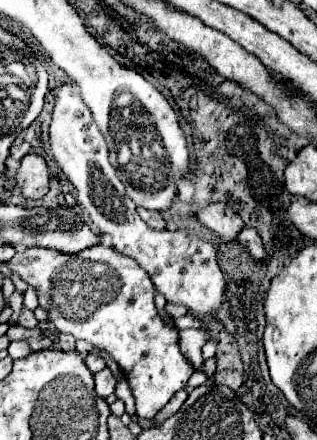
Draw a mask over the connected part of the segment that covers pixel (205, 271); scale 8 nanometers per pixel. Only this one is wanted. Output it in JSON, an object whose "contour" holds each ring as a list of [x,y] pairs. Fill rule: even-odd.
{"contour":[[[64,82],[54,88],[54,110],[50,122],[50,152],[54,162],[66,174],[66,178],[74,186],[74,196],[78,204],[88,212],[90,220],[112,238],[112,246],[120,250],[124,256],[134,258],[150,276],[156,292],[160,292],[168,304],[184,304],[188,312],[200,320],[216,318],[218,310],[222,308],[222,294],[224,294],[224,276],[216,262],[216,248],[214,244],[188,234],[188,232],[166,232],[166,230],[152,230],[146,222],[136,214],[136,204],[124,196],[124,184],[116,176],[116,168],[108,162],[108,148],[104,136],[98,132],[88,106],[84,106],[80,98],[80,88],[74,82]]]}

